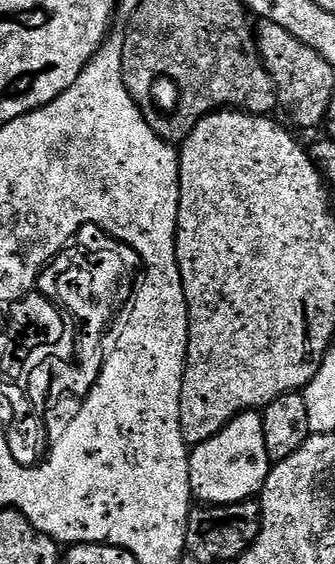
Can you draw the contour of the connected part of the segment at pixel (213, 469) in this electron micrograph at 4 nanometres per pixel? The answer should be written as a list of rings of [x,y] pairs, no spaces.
[[[241,412],[219,434],[196,445],[189,454],[189,473],[194,501],[205,506],[238,504],[254,499],[269,477],[271,461],[263,438],[261,412]]]

